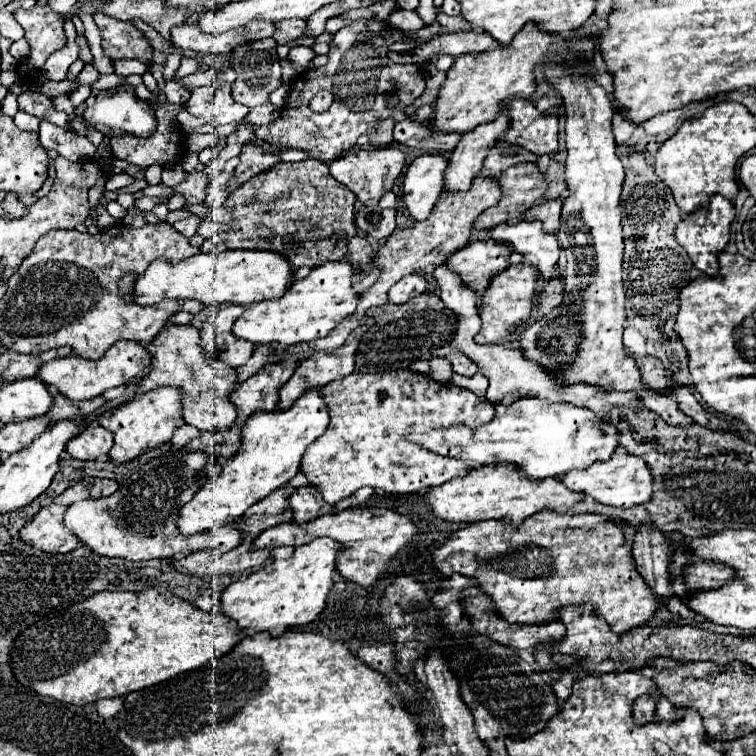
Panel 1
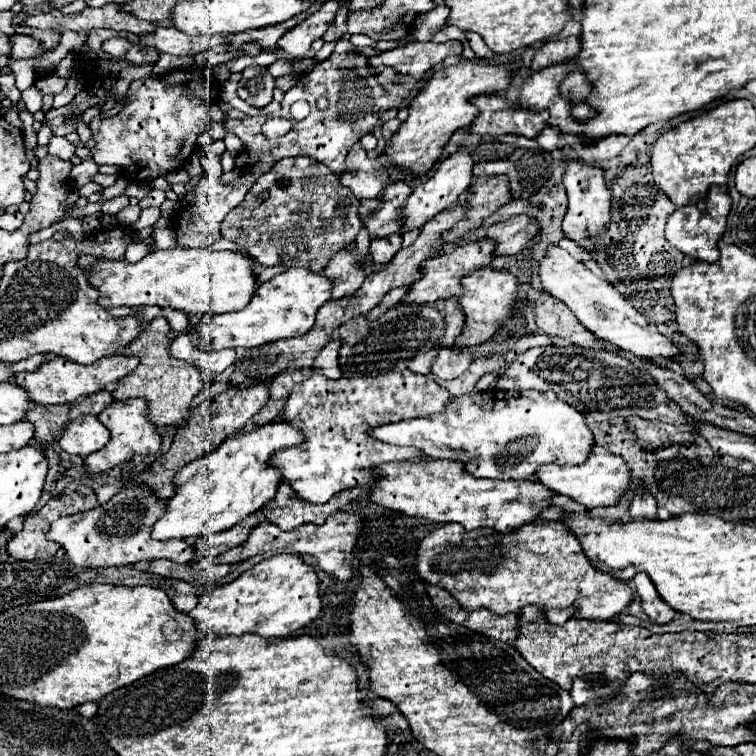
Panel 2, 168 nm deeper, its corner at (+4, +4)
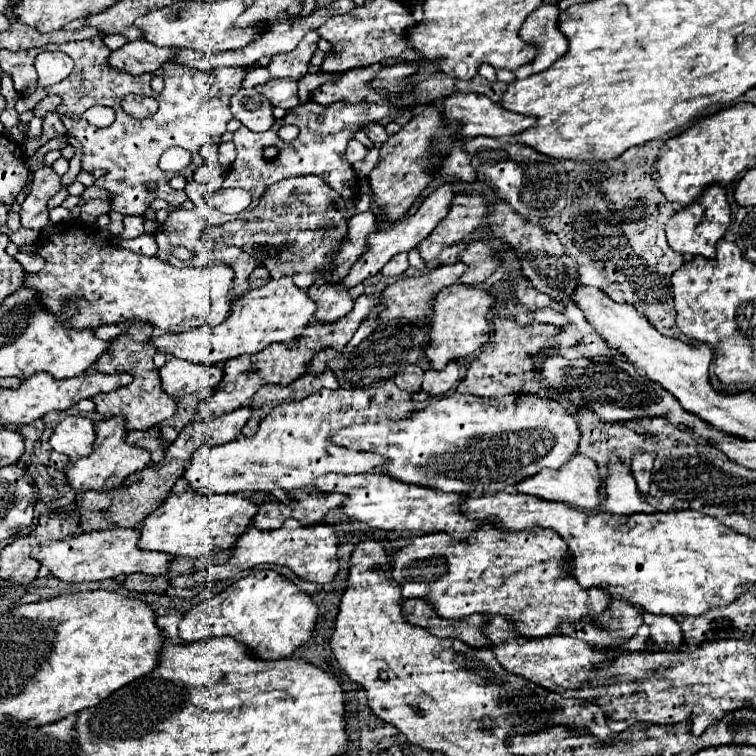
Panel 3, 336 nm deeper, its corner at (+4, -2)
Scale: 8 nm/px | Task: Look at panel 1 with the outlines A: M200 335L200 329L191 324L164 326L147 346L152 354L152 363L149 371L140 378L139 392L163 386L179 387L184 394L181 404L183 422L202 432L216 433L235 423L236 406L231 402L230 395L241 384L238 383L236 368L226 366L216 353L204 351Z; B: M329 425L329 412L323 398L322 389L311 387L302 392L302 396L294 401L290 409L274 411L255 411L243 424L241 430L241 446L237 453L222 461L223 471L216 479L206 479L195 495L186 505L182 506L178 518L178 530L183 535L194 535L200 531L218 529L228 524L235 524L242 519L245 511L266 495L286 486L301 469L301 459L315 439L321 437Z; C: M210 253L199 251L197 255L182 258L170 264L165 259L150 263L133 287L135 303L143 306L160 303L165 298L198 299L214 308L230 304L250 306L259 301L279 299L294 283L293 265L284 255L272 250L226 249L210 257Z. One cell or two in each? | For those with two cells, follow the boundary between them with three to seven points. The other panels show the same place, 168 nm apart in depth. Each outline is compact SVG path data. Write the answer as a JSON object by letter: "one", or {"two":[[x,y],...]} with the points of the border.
{"A":"one","B":"one","C":"one"}

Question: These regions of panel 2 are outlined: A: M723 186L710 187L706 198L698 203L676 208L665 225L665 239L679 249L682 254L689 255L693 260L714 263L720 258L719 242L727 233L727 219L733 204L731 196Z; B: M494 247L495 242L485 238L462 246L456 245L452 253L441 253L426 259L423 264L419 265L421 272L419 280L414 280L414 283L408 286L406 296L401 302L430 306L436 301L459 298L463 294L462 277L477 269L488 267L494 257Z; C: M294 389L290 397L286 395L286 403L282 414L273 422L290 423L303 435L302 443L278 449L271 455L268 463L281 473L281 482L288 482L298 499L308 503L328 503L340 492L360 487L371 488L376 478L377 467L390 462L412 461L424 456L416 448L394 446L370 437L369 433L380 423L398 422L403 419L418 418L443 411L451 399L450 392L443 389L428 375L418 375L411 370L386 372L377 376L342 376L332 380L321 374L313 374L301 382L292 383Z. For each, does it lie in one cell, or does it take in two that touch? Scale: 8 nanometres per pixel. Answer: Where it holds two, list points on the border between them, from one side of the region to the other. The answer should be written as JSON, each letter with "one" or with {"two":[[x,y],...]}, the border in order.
{"A":"one","B":"one","C":"one"}

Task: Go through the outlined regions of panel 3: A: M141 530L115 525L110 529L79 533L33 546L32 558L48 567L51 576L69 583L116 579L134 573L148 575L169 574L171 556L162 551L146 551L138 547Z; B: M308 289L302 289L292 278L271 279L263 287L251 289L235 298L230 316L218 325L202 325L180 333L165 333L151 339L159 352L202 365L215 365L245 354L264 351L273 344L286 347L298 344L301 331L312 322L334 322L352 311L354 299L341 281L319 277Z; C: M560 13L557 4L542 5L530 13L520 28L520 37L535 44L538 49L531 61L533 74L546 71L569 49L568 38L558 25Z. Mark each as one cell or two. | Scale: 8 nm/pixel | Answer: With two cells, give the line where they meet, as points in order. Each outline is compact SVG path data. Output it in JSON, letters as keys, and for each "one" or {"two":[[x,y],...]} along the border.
{"A":"one","B":{"two":[[308,289],[308,295],[316,306],[314,313],[316,320]]},"C":"one"}

